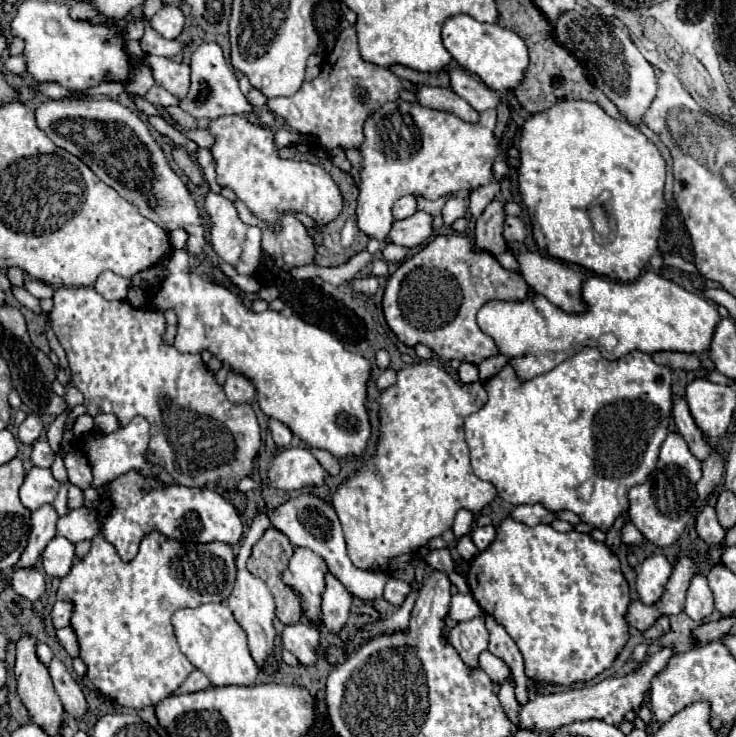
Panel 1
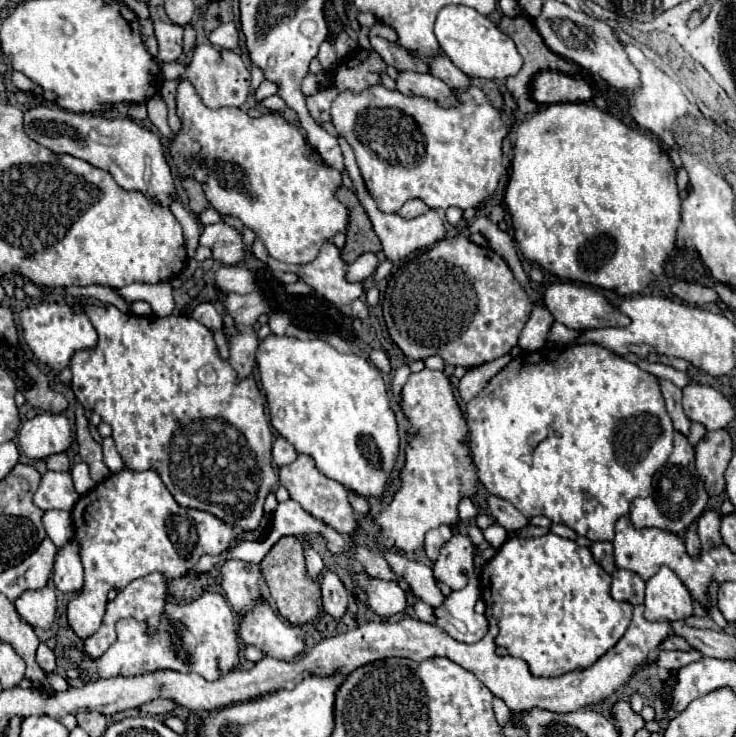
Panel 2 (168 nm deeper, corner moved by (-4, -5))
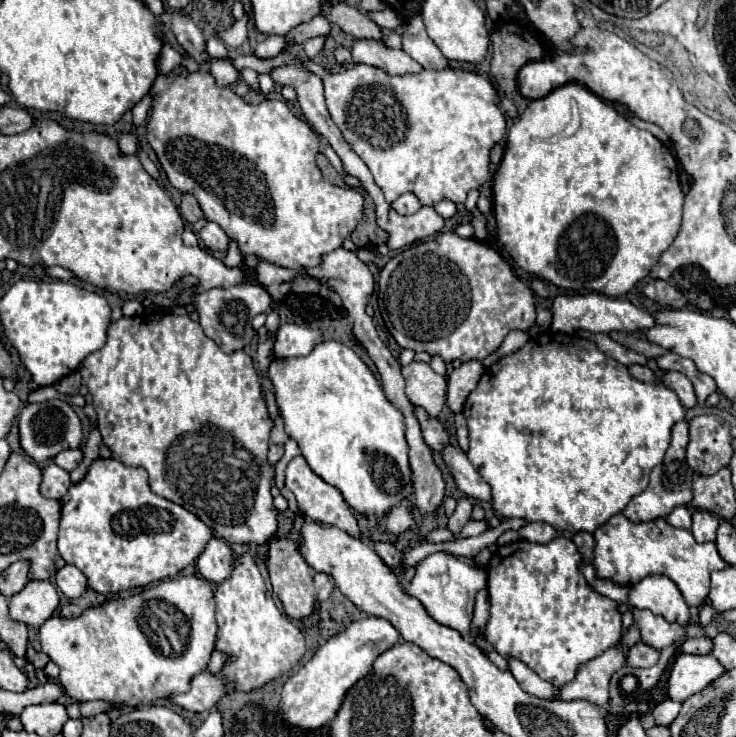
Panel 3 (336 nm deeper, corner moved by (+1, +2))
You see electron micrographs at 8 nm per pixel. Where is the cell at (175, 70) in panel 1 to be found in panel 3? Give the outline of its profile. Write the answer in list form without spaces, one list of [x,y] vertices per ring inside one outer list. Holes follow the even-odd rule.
[[[201,72],[175,76],[173,80],[159,76],[151,96],[155,104],[147,140],[167,172],[171,186],[191,192],[199,200],[205,218],[217,222],[239,244],[241,252],[293,270],[317,266],[321,256],[339,248],[361,220],[363,196],[353,188],[339,188],[323,180],[315,166],[319,138],[307,122],[291,114],[283,100],[247,104],[231,88],[215,88],[215,80]]]

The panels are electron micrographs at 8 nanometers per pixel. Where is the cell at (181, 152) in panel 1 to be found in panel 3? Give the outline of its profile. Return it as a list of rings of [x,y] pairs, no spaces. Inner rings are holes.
[[[185,192],[185,194],[183,194],[179,210],[181,210],[183,218],[185,218],[187,222],[191,222],[191,224],[203,216],[203,210],[201,210],[201,206],[199,206],[197,198],[195,198],[193,194],[189,194],[189,192]]]

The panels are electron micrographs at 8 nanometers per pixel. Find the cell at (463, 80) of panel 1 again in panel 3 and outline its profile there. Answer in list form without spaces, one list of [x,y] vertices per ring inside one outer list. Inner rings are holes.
[[[415,16],[409,22],[409,26],[403,34],[403,50],[413,60],[417,60],[423,68],[433,68],[433,70],[447,70],[449,68],[447,58],[441,54],[441,50],[427,36],[423,20],[419,16]]]

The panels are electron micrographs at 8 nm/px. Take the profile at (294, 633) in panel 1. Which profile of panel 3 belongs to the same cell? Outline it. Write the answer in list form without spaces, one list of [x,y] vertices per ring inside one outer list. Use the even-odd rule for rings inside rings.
[[[249,554],[235,558],[235,572],[231,580],[217,586],[217,650],[233,654],[237,660],[225,664],[223,676],[237,692],[251,692],[267,682],[289,672],[305,652],[305,638],[301,630],[275,606],[273,596],[267,594],[265,582]]]

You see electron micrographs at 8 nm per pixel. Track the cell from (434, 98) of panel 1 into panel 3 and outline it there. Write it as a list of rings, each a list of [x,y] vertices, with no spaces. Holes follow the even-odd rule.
[[[357,40],[353,44],[353,62],[381,68],[391,76],[419,74],[423,70],[423,66],[411,60],[411,56],[407,56],[403,50],[385,48],[383,42],[375,42],[375,40]]]

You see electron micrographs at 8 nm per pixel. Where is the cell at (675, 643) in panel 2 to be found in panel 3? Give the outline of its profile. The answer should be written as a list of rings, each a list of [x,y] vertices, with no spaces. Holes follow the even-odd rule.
[[[703,636],[703,638],[691,638],[691,640],[685,640],[677,650],[679,650],[679,652],[687,652],[687,654],[709,654],[711,648],[713,648],[711,638]]]

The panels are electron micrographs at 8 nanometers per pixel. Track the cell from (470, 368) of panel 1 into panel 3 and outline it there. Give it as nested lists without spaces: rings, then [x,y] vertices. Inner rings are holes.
[[[469,360],[469,362],[463,362],[457,370],[453,370],[449,374],[447,404],[453,412],[463,410],[463,404],[465,404],[469,392],[475,390],[475,386],[479,384],[479,378],[481,378],[483,370],[485,370],[485,366],[479,360]]]

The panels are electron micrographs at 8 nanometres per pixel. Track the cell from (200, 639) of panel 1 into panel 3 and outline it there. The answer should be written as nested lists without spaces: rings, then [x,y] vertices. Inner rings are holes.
[[[185,576],[153,584],[127,600],[93,606],[83,616],[73,620],[53,616],[39,628],[39,642],[43,652],[47,652],[59,666],[59,682],[65,688],[65,694],[79,702],[107,700],[111,704],[125,702],[135,708],[155,698],[167,698],[171,692],[185,692],[191,676],[199,674],[207,666],[215,650],[217,632],[213,584],[205,578]]]

